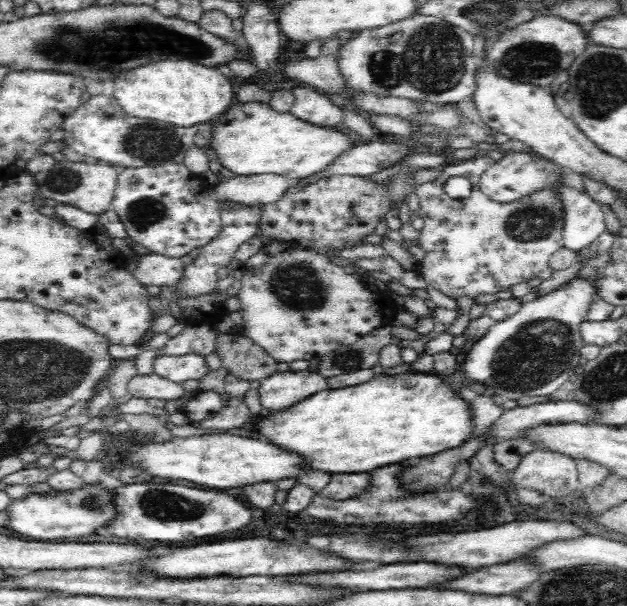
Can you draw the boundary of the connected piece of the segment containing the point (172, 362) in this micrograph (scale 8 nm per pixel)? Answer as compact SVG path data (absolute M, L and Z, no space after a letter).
M188 353L188 355L172 356L157 355L154 358L153 371L176 383L184 381L198 381L210 371L205 356L200 353Z

